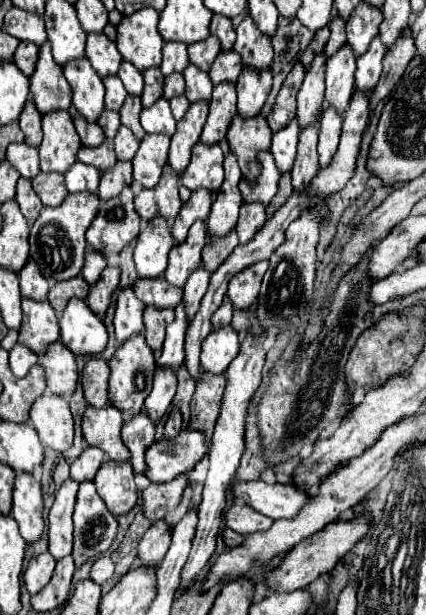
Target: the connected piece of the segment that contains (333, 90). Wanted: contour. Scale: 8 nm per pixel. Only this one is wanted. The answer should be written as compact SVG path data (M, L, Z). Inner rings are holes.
M344 45L326 61L326 101L340 115L344 115L354 95L354 71L356 57L350 51L350 45Z

